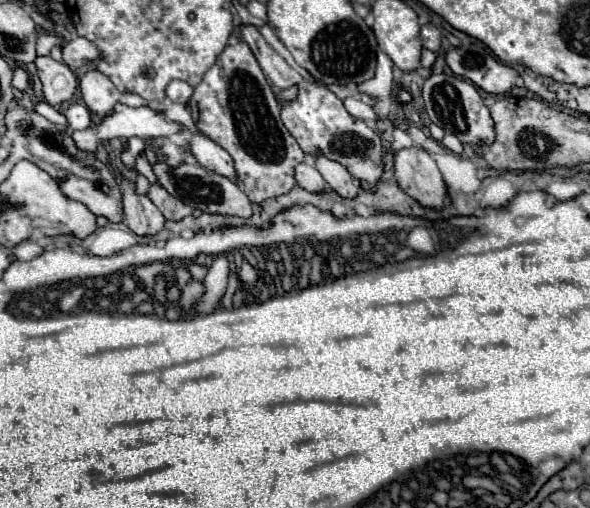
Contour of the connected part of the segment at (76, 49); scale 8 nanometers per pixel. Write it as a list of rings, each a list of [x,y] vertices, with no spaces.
[[[77,37],[75,41],[69,41],[63,47],[63,61],[71,69],[81,69],[81,67],[89,65],[91,61],[99,61],[101,57],[103,57],[101,51],[91,41],[85,41],[83,37]]]

